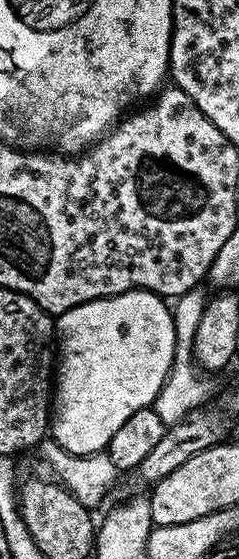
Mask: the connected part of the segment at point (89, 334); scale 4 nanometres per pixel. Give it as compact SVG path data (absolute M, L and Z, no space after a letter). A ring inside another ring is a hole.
M126 291L120 295L111 295L108 299L94 299L88 303L77 305L65 314L55 319L55 333L57 336L57 378L53 383L53 410L49 420L49 435L63 450L75 455L92 455L102 452L108 441L143 407L151 407L157 393L163 387L167 374L175 361L175 317L170 306L165 304L164 296L155 295L152 291Z

